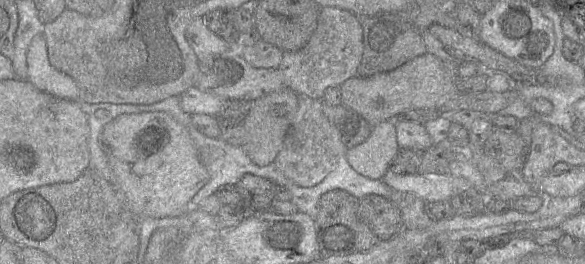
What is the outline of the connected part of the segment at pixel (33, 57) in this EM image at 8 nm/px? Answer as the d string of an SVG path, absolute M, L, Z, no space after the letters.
M38 34L32 39L27 50L26 58L27 58L27 77L26 79L22 79L22 80L28 80L31 84L33 84L39 90L49 93L55 97L68 99L68 100L78 100L79 91L75 81L70 76L56 70L50 64L48 59L47 44L43 34Z

